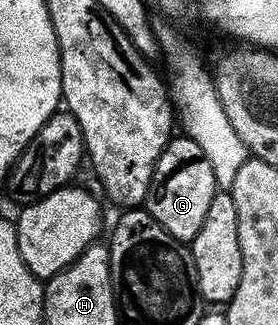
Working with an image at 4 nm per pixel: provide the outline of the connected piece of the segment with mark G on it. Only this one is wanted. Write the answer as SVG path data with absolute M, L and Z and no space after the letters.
M175 136L157 160L145 208L153 216L153 220L157 220L157 224L161 224L165 232L169 232L169 236L190 243L205 221L205 212L209 212L209 204L215 193L217 187L213 168L203 150L192 138Z

